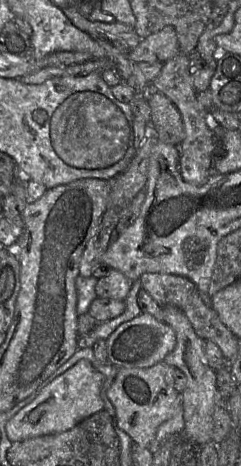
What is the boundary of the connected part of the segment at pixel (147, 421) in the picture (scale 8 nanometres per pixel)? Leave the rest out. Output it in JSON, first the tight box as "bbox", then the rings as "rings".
{"bbox":[106,361,180,448],"rings":[[[164,361],[148,368],[119,368],[106,392],[115,407],[119,428],[142,447],[148,448],[155,439],[159,426],[179,410],[180,394],[175,389],[174,370],[174,367]]]}

